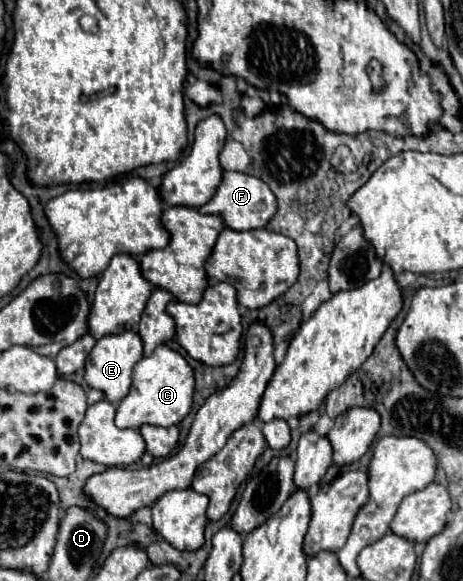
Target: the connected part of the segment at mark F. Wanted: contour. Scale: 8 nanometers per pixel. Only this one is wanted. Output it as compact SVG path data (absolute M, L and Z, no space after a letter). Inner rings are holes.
M226 171L222 185L218 187L216 195L200 207L202 213L212 213L212 215L222 215L226 221L226 227L234 231L248 231L248 229L262 229L270 223L270 219L276 215L278 201L270 187L262 181L256 179L254 175L238 173L238 171Z

